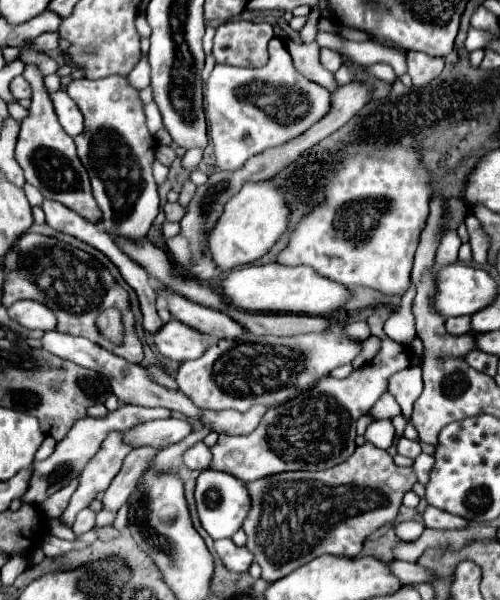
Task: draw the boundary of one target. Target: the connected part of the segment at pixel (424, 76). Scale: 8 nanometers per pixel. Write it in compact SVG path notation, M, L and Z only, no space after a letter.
M410 52L408 54L408 74L414 82L414 86L426 86L434 78L438 78L444 70L442 58L430 58L422 52Z

